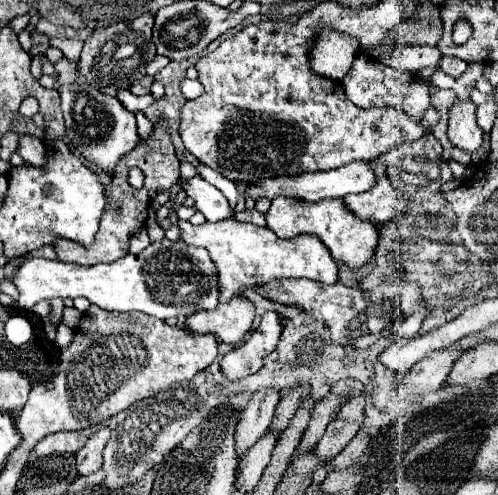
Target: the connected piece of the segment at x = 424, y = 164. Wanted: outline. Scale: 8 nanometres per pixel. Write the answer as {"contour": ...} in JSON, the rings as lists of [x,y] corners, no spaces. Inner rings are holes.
{"contour":[[[426,134],[424,138],[404,144],[402,148],[402,168],[412,174],[424,174],[432,180],[440,178],[440,158],[442,158],[442,146],[432,136]]]}

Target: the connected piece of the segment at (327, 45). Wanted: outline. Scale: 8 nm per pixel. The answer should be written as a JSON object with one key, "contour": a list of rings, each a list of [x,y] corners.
{"contour":[[[324,28],[316,36],[316,46],[312,48],[312,70],[326,78],[342,80],[344,74],[348,74],[358,48],[360,44],[356,38]]]}

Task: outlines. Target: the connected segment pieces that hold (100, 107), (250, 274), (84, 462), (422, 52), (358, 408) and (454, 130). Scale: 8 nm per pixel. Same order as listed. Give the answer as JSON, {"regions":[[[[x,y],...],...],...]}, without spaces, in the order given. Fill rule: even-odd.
{"regions":[[[[60,60],[54,64],[54,70],[56,70],[56,90],[60,92],[62,98],[62,112],[70,144],[86,158],[94,160],[104,170],[112,172],[120,156],[132,150],[132,146],[136,146],[136,142],[140,140],[136,132],[134,114],[128,112],[116,96],[108,96],[96,90],[94,86],[88,86],[88,82],[78,72],[78,62]]],[[[228,218],[224,222],[204,222],[200,226],[180,220],[178,226],[180,240],[186,246],[206,248],[210,252],[212,262],[218,270],[222,302],[240,294],[246,286],[264,284],[274,278],[312,278],[320,280],[326,286],[338,282],[338,266],[332,260],[330,250],[324,246],[324,242],[320,242],[320,238],[314,238],[314,234],[298,234],[294,238],[284,240],[268,228],[238,222],[236,218]]],[[[102,426],[98,432],[94,432],[88,442],[84,444],[84,448],[76,454],[76,462],[78,462],[78,474],[92,474],[102,466],[102,450],[110,438],[110,428]]],[[[398,46],[382,63],[398,70],[438,68],[440,58],[442,54],[438,46]]],[[[366,394],[350,398],[344,404],[344,408],[328,424],[324,436],[316,444],[316,454],[320,456],[320,460],[334,458],[356,436],[356,432],[362,428],[364,422],[364,406],[366,406]]],[[[456,100],[448,112],[448,140],[468,152],[482,144],[482,128],[476,124],[476,104],[472,100]]]]}

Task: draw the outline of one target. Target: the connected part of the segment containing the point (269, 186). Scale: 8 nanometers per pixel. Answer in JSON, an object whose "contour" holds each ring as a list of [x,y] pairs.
{"contour":[[[352,162],[348,166],[340,166],[336,170],[330,172],[312,172],[312,174],[298,174],[298,176],[282,176],[282,178],[268,178],[268,180],[260,180],[258,184],[250,186],[246,196],[252,196],[254,200],[258,198],[274,198],[278,194],[290,196],[290,198],[300,198],[300,200],[308,200],[308,202],[318,202],[324,198],[344,198],[348,194],[354,192],[366,192],[370,188],[376,186],[376,176],[374,170],[370,168],[370,164],[364,162]]]}

